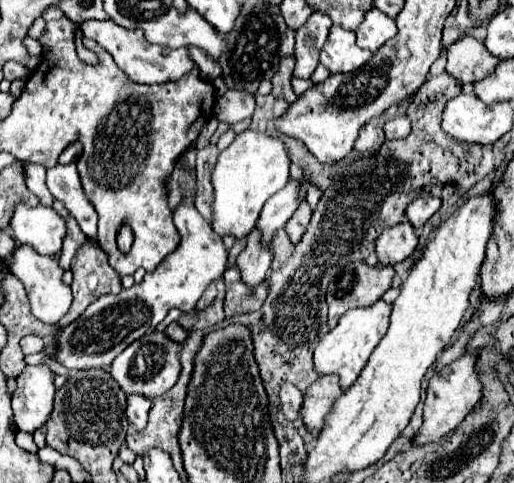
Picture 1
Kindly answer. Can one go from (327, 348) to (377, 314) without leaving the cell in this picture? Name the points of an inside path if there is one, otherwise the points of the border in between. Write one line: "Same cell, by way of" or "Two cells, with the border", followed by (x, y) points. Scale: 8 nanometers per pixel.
Same cell, by way of (351, 337)

